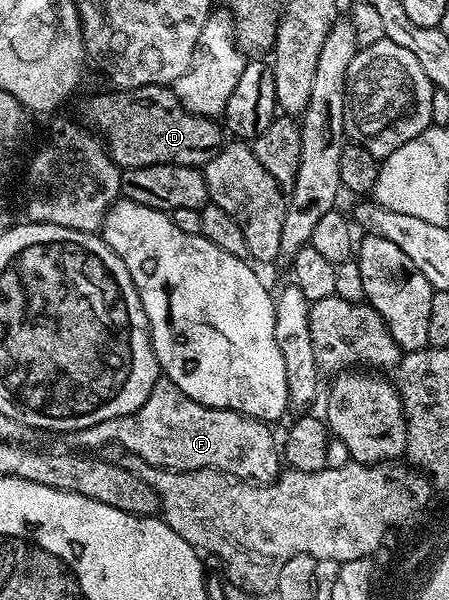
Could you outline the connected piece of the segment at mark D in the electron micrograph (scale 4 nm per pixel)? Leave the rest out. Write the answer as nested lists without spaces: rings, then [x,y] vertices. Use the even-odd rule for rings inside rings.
[[[146,85],[133,90],[116,88],[111,92],[115,93],[99,93],[96,97],[89,98],[83,105],[83,113],[87,116],[85,118],[86,124],[103,138],[107,152],[111,154],[111,158],[114,159],[120,170],[149,167],[150,165],[202,167],[223,150],[225,133],[220,122],[210,117],[198,117],[195,113],[189,112],[175,98],[174,92],[168,86]]]

